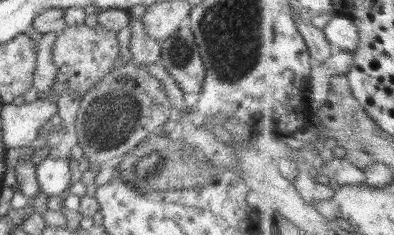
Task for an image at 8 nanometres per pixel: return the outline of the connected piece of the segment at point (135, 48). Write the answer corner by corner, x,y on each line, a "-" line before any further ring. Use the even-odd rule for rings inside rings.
130,18
132,27
132,39
130,39
130,53
132,62
143,68
147,65
155,65
161,59
161,45
146,35
144,25
140,19

